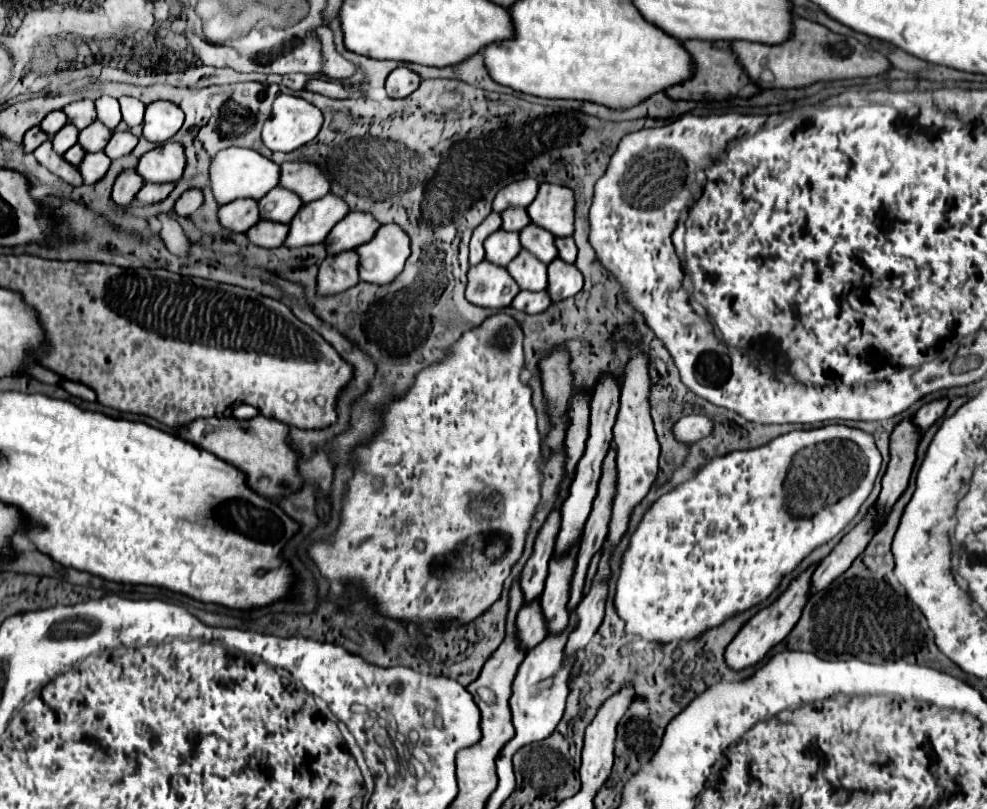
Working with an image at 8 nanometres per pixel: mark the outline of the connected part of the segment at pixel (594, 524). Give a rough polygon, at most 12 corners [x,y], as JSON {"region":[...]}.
{"region":[[615,446],[603,460],[577,568],[571,582],[573,610],[583,598],[587,566],[609,532],[617,474]]}

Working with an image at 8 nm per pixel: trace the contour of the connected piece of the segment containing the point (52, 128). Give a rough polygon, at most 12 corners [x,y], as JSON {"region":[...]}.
{"region":[[63,110],[49,112],[39,126],[53,138],[67,124]]}

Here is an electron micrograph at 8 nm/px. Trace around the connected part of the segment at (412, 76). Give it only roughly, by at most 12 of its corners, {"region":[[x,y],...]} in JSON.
{"region":[[399,66],[389,74],[389,98],[405,98],[415,92],[421,78]]}

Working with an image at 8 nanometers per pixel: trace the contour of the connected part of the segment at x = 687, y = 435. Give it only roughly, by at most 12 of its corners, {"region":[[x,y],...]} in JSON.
{"region":[[707,416],[681,418],[675,438],[687,444],[709,436],[713,422]]}

